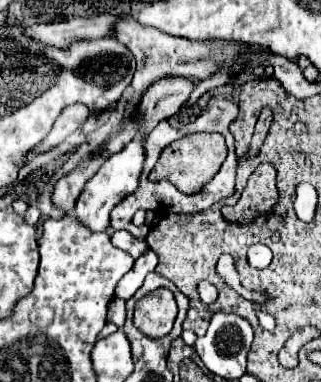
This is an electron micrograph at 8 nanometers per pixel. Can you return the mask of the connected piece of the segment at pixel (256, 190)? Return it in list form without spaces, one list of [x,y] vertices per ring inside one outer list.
[[[261,163],[255,173],[249,177],[247,187],[241,193],[237,205],[225,205],[221,209],[225,221],[233,221],[237,225],[245,225],[255,221],[257,215],[269,215],[271,209],[279,203],[279,191],[275,185],[277,169],[269,163]]]

